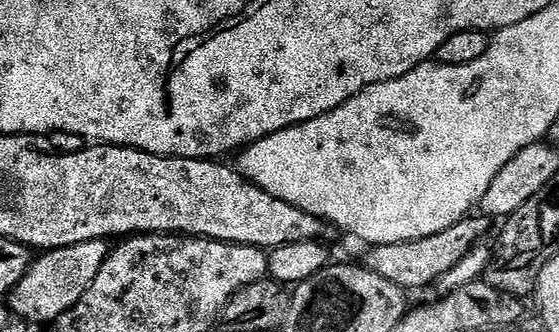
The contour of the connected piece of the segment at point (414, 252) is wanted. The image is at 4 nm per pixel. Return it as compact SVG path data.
M470 214L455 222L455 226L447 226L447 230L431 234L431 238L372 245L363 264L379 274L379 278L387 278L387 282L395 282L395 286L406 290L436 285L443 274L447 274L447 270L459 266L459 262L463 262L463 258L467 258L467 254L471 254L471 250L484 241L481 239L492 230L493 224L494 221L484 214Z

